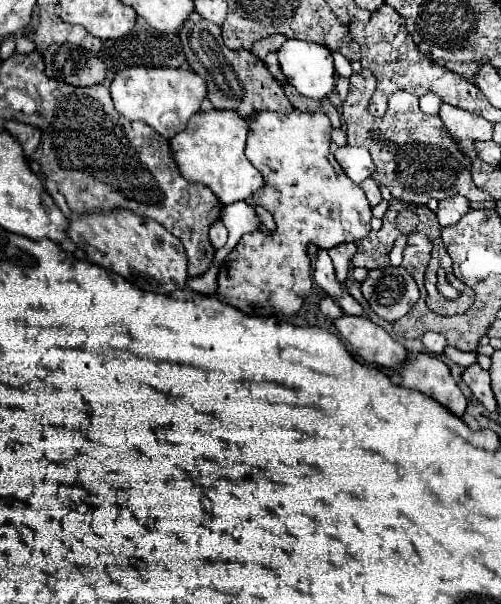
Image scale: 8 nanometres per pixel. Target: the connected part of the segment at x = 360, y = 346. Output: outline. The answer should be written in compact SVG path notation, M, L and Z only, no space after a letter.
M343 315L333 323L341 337L351 345L353 353L365 363L399 369L407 361L407 349L367 317Z

